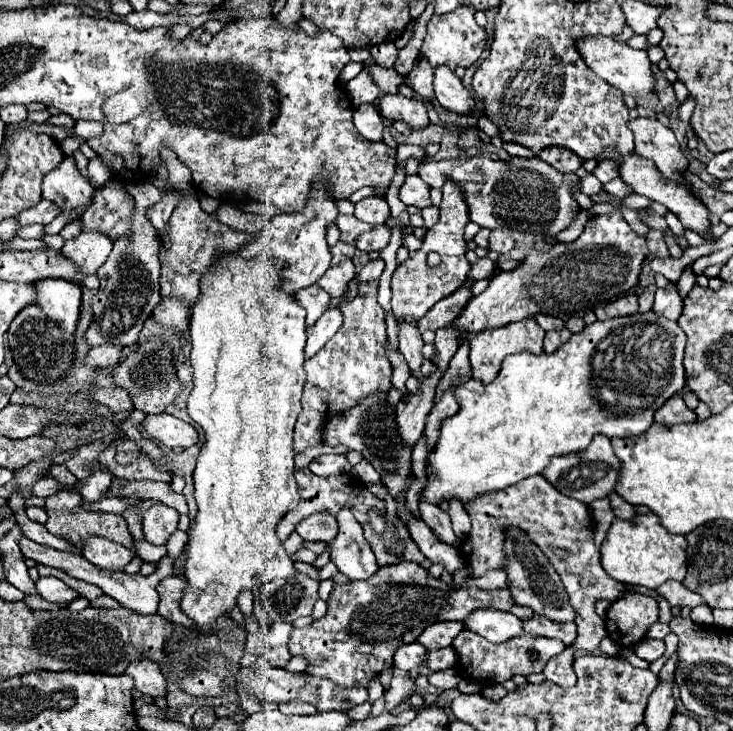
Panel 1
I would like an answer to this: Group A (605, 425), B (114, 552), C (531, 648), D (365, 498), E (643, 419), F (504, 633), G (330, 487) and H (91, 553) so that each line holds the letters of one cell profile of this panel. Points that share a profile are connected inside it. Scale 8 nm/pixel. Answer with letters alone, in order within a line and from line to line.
A E
B H
C
D G
F

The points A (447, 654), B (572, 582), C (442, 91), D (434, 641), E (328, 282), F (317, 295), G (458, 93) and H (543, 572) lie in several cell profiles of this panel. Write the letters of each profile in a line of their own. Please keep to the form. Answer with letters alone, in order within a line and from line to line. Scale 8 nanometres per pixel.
A
B
C G
D
E
F
H

